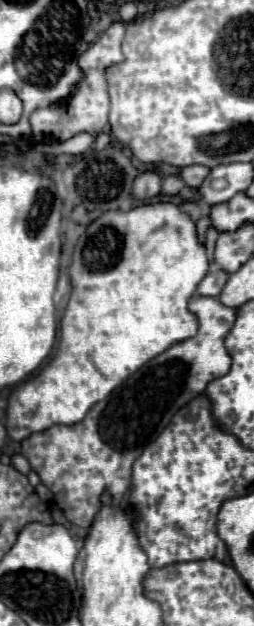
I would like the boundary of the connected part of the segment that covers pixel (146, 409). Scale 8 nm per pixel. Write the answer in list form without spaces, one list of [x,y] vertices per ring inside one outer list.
[[[196,295],[190,311],[198,317],[198,335],[178,341],[142,369],[138,369],[124,385],[114,389],[104,401],[98,401],[84,421],[76,425],[52,425],[40,433],[32,433],[22,441],[22,455],[40,475],[40,481],[54,493],[54,505],[70,523],[88,529],[100,511],[100,497],[108,491],[116,505],[130,489],[132,463],[140,453],[156,441],[172,415],[188,401],[204,393],[206,385],[228,373],[232,357],[224,347],[224,339],[232,329],[238,309],[226,307],[218,297]]]

